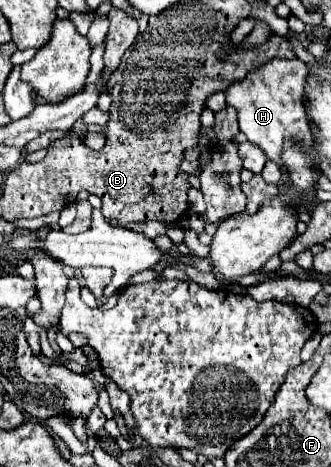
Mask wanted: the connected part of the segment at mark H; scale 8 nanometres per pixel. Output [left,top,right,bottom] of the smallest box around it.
[225,58,311,180]

